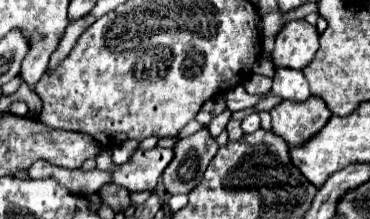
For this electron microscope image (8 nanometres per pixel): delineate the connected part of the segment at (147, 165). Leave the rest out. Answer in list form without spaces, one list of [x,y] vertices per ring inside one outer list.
[[[152,148],[148,152],[136,150],[130,160],[122,166],[112,164],[110,152],[100,152],[96,162],[98,170],[112,170],[112,182],[126,188],[128,192],[144,192],[154,190],[158,184],[158,178],[166,170],[166,166],[172,162],[174,152],[168,148]]]

